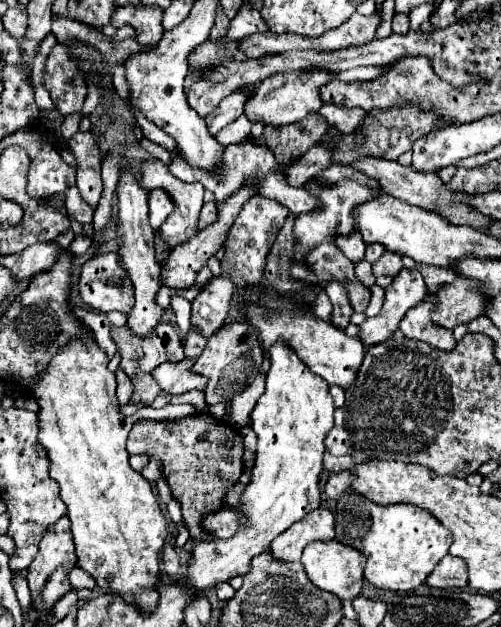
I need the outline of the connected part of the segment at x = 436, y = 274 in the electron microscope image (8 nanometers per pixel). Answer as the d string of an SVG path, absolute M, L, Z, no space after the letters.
M418 267L418 271L422 273L422 277L424 277L430 293L438 291L440 285L444 285L446 281L452 281L456 277L454 271L444 271L442 267Z

